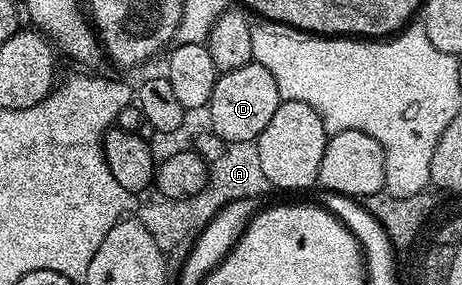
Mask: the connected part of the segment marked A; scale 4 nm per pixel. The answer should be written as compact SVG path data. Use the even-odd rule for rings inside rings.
M238 142L229 144L222 158L210 164L208 170L208 185L198 194L190 198L175 200L166 198L160 192L152 190L141 199L138 204L138 218L154 242L158 242L158 250L162 250L165 259L173 259L176 248L182 244L187 245L205 229L210 221L214 219L230 202L239 200L256 200L263 197L264 174L262 162L258 158L258 150L253 142Z

